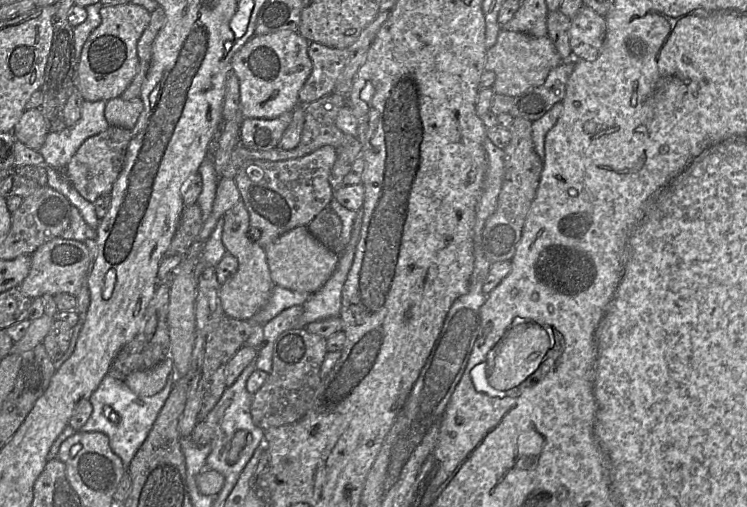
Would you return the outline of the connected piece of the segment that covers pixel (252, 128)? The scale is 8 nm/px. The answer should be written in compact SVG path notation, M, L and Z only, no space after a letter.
M292 112L274 119L246 118L239 127L239 144L252 151L268 151L277 147L292 120Z

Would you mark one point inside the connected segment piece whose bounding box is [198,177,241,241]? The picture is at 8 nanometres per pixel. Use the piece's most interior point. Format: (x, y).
(227, 195)

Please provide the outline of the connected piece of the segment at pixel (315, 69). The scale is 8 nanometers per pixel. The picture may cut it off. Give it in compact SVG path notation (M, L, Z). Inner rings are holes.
M315 42L308 44L307 53L312 69L298 94L302 105L332 93L348 59L348 49L330 48Z

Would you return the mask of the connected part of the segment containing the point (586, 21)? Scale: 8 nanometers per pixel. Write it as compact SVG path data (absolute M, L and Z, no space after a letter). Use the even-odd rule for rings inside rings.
M583 5L571 20L570 47L576 60L593 60L601 52L606 36L605 17Z

